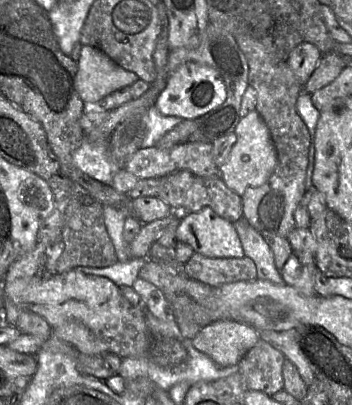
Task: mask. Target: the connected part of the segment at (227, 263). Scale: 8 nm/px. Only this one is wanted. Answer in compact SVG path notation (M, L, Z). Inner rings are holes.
M194 252L182 265L182 272L187 277L212 287L257 279L255 263L247 256L241 258L207 257Z

